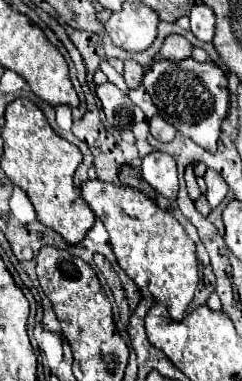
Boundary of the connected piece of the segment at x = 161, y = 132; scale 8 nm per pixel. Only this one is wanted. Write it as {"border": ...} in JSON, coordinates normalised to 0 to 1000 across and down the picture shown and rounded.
{"border":[[[640,302],[624,318],[616,318],[616,333],[624,333],[624,354],[649,365],[649,370],[674,370],[674,375],[698,375],[715,360],[723,360],[723,333],[698,328],[665,302]]]}

